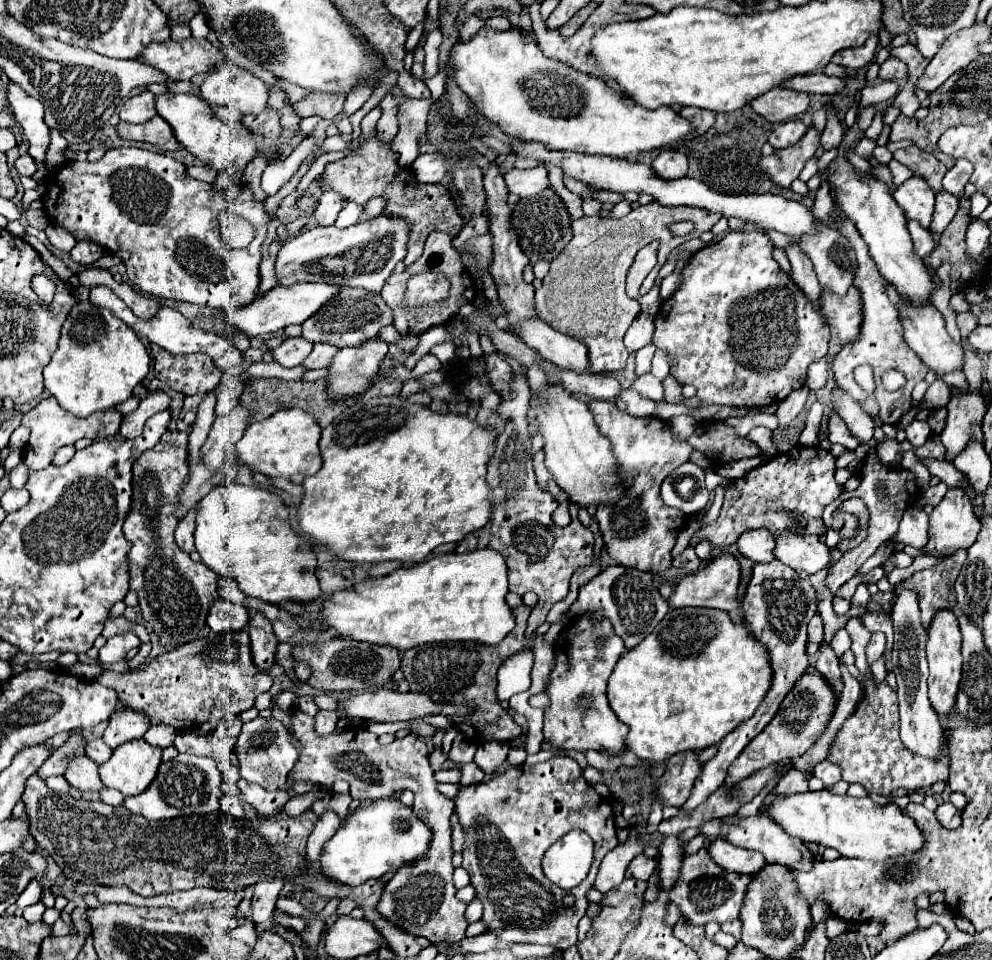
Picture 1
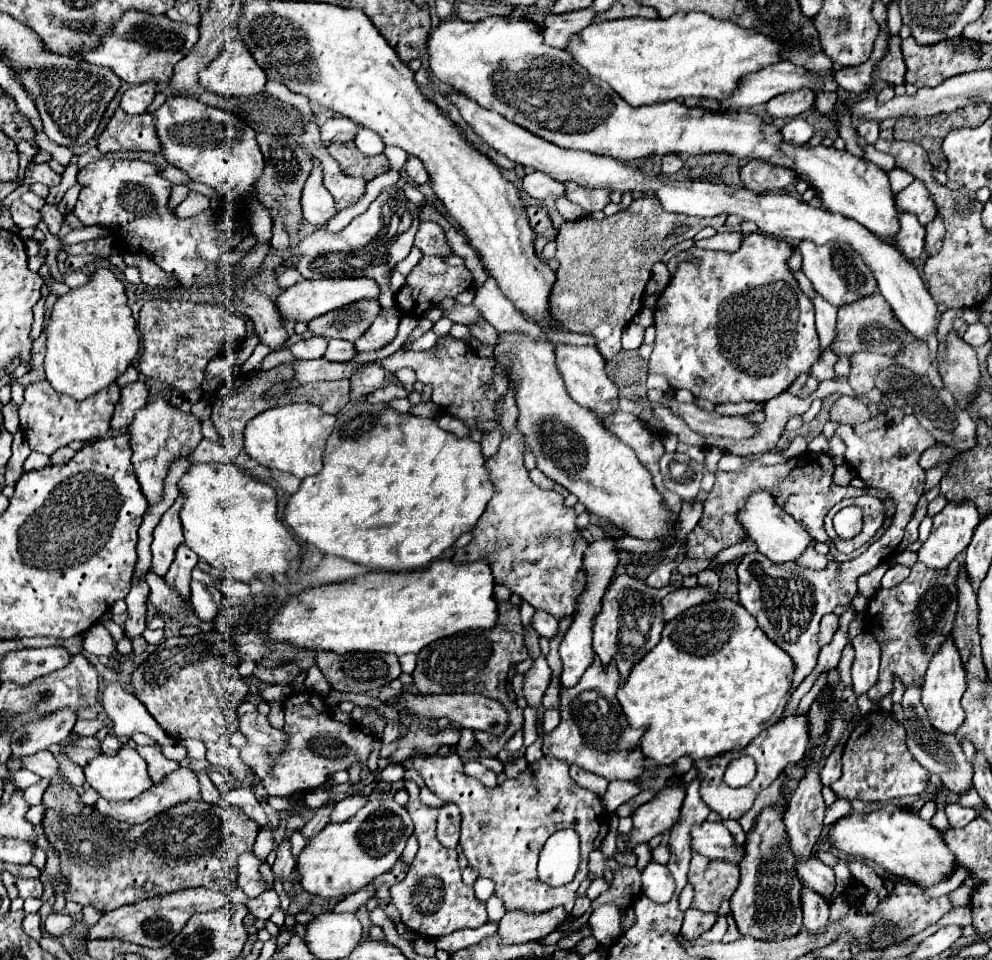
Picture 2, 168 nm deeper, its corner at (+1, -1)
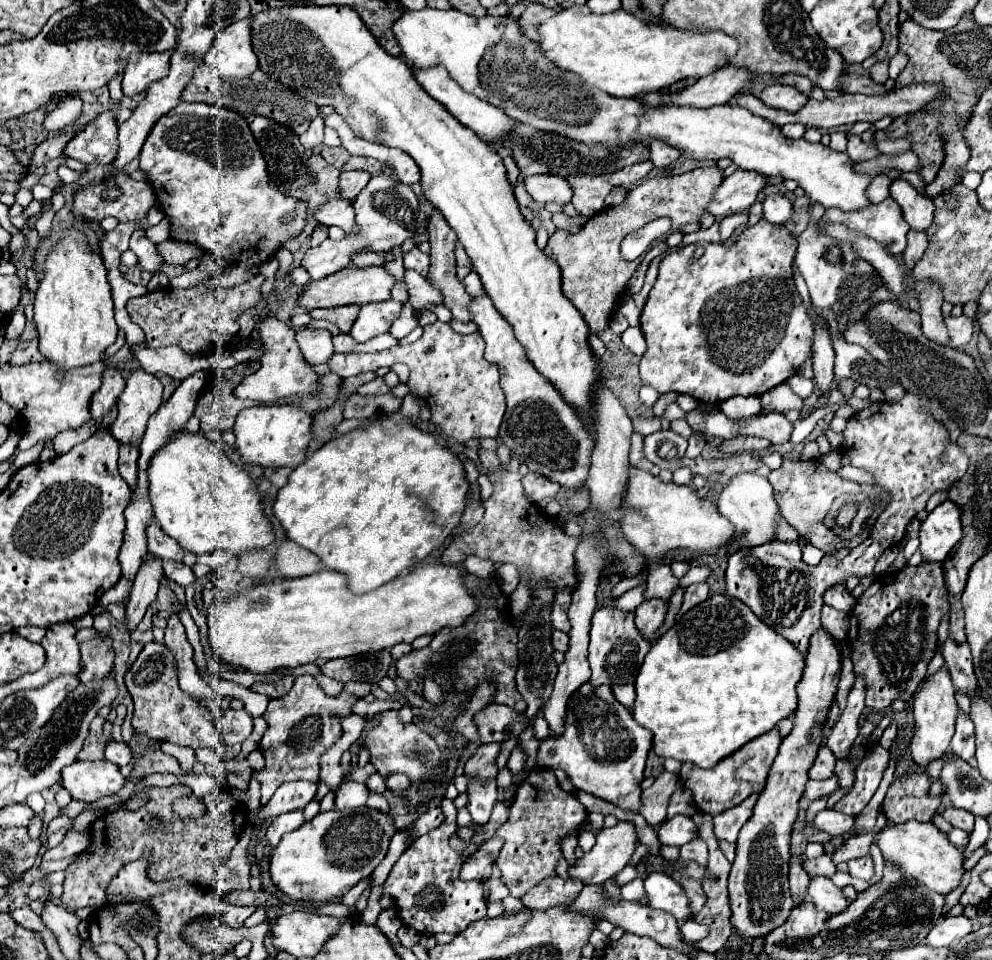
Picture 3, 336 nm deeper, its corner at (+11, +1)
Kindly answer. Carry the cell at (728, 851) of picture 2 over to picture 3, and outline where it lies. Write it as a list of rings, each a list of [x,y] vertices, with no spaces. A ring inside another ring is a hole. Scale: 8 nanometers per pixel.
[[[674,815],[672,819],[666,819],[658,829],[658,839],[662,845],[682,847],[690,843],[694,837],[698,837],[698,829],[694,821],[686,815]]]

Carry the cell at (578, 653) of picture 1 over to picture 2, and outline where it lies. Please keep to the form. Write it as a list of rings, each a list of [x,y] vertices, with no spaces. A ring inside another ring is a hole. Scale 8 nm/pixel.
[[[594,657],[592,665],[586,669],[578,685],[572,689],[560,689],[560,725],[544,735],[544,755],[554,755],[564,759],[568,765],[578,765],[590,773],[602,775],[608,781],[638,779],[644,771],[644,755],[638,749],[642,729],[632,729],[622,713],[616,699],[616,689],[620,683],[620,673],[610,661],[610,665],[600,665]]]

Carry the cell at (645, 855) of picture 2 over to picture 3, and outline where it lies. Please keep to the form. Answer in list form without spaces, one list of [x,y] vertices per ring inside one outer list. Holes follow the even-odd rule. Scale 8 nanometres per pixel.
[[[627,865],[622,871],[620,871],[614,878],[615,881],[620,887],[629,883],[637,877],[638,873],[634,866]]]

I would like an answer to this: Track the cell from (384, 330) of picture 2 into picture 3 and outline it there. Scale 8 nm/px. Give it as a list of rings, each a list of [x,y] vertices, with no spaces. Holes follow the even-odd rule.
[[[384,301],[384,303],[368,303],[364,307],[360,307],[360,315],[356,319],[356,323],[350,329],[350,335],[364,343],[380,333],[388,333],[392,321],[400,315],[402,303],[396,301]]]

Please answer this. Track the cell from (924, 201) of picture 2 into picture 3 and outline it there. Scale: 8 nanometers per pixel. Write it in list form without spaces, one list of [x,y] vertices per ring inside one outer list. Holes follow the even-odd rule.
[[[902,179],[894,181],[890,187],[890,195],[900,205],[904,221],[910,225],[910,229],[926,231],[932,225],[934,217],[932,199],[926,199],[922,193],[918,193],[908,181]]]

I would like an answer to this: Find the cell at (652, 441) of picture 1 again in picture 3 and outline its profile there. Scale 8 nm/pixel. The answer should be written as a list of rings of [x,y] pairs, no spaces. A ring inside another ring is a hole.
[[[634,433],[634,435],[632,435],[630,465],[632,465],[632,467],[636,467],[636,469],[650,471],[650,473],[654,473],[654,475],[658,475],[658,473],[660,473],[660,467],[656,467],[654,463],[648,463],[648,459],[644,457],[644,451],[642,451],[642,435],[640,435],[640,433]]]

